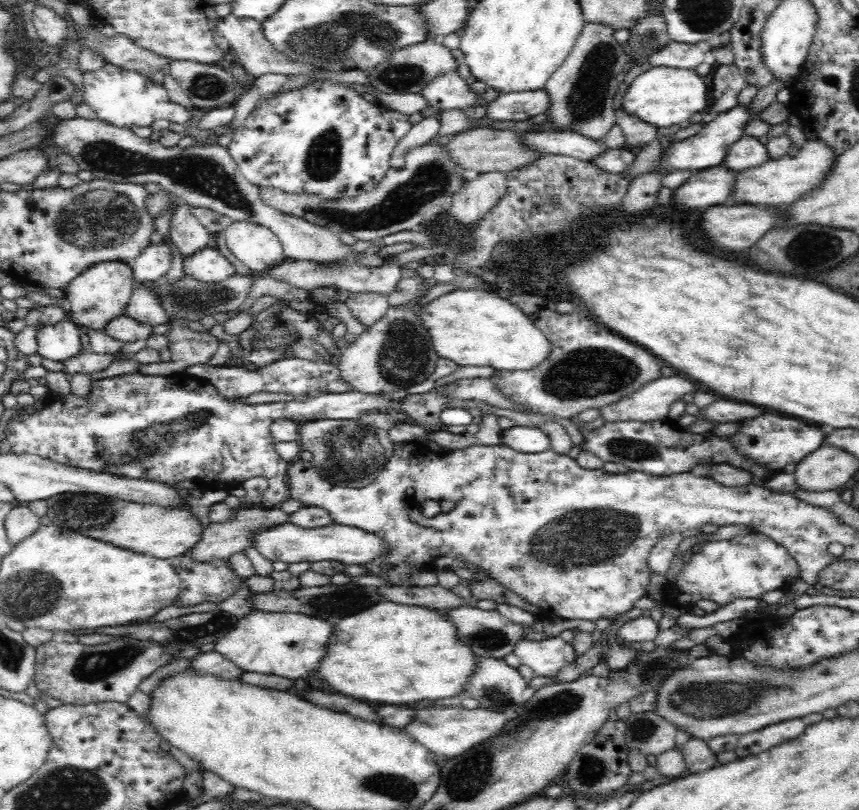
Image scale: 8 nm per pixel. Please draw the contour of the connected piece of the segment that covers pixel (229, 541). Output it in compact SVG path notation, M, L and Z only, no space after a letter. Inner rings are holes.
M243 505L234 509L232 513L234 513L234 516L228 522L216 522L216 524L212 522L208 525L208 528L204 529L203 538L187 552L187 555L194 562L225 560L232 556L232 554L241 552L243 548L252 547L253 538L261 530L289 522L289 514L282 511L280 506L275 506L274 508L270 508L270 510L264 510L259 506Z

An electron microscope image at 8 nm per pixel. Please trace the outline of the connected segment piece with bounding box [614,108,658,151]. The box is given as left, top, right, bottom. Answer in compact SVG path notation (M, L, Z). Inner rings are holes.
M623 108L614 111L616 115L616 124L623 131L625 143L623 147L626 150L634 150L634 148L644 148L650 142L654 142L658 138L656 127L639 119L635 114L626 114Z

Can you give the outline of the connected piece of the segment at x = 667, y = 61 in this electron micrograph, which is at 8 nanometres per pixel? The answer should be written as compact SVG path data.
M670 41L662 50L658 50L648 58L654 67L695 69L702 62L709 60L707 53L699 44L686 44Z

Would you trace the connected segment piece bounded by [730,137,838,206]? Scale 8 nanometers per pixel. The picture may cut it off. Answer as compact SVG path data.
M822 137L818 141L809 138L795 157L788 155L778 159L768 159L757 167L747 168L736 173L736 184L731 199L740 204L756 206L791 206L796 200L818 190L834 170L838 154L834 147L827 144Z

